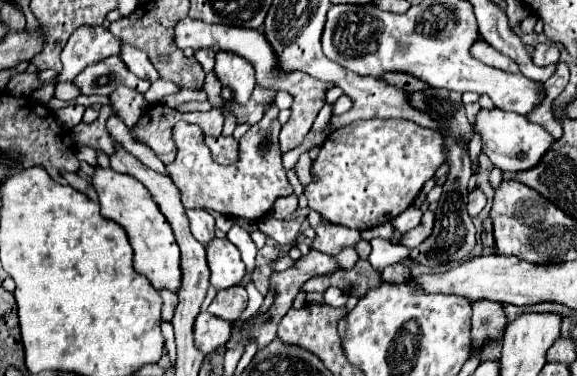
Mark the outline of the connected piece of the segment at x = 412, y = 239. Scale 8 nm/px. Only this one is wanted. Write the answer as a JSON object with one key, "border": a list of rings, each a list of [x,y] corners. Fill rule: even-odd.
{"border":[[[425,211],[421,225],[415,227],[415,229],[411,229],[411,231],[407,231],[407,233],[403,233],[403,237],[401,237],[399,243],[401,243],[401,245],[407,245],[409,249],[413,249],[413,247],[421,245],[423,239],[429,237],[431,229],[433,229],[433,213],[431,213],[431,211]]]}

